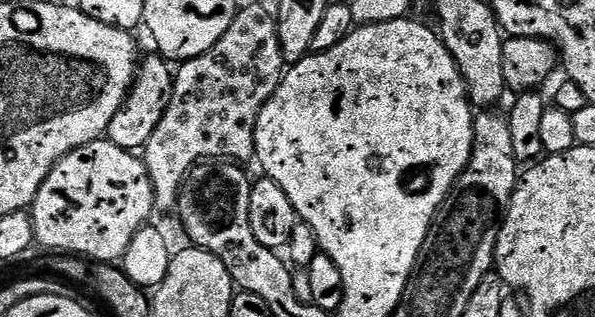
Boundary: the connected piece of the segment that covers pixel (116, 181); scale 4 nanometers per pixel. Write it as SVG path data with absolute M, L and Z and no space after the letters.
M98 140L75 148L55 164L35 196L31 213L38 247L113 264L125 257L132 238L155 214L153 185L144 161L134 151Z

